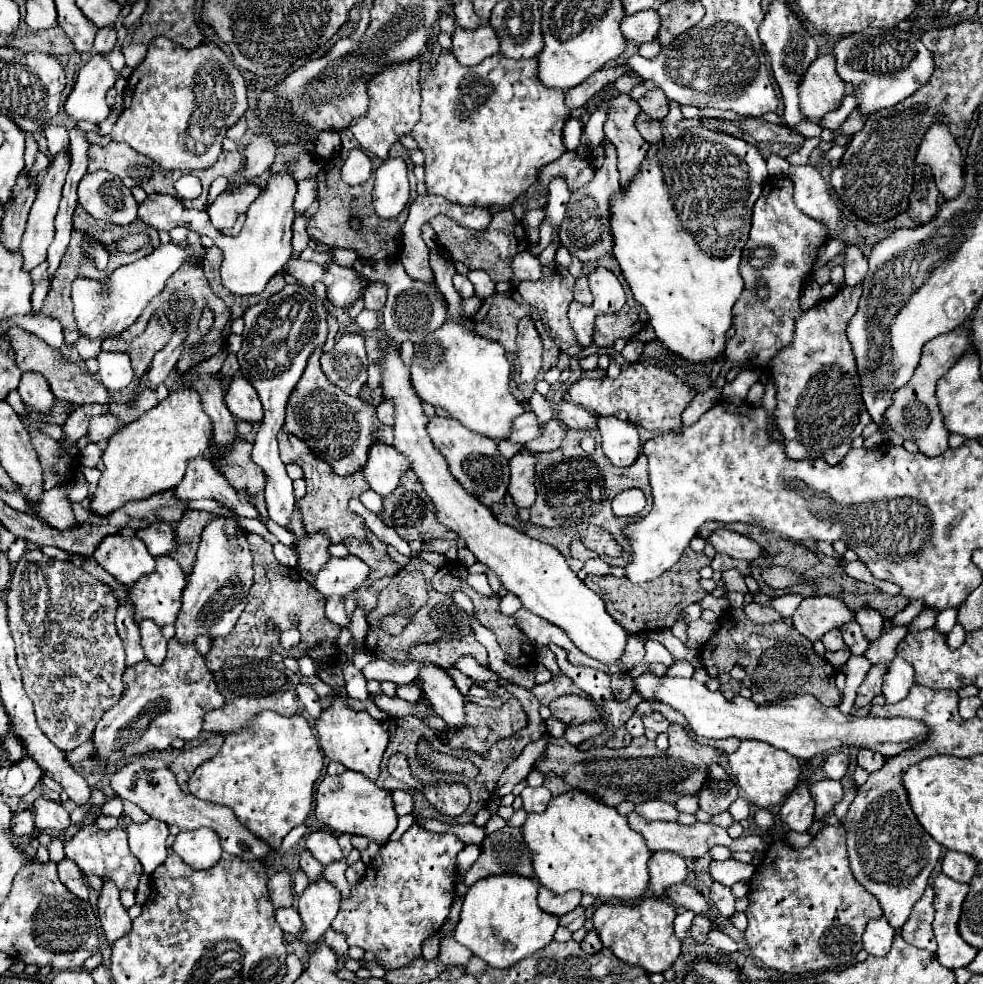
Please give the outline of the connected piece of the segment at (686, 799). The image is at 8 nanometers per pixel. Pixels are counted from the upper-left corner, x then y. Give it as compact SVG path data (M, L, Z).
M682 796L678 802L676 802L676 808L678 812L688 812L688 814L696 814L698 812L698 796Z

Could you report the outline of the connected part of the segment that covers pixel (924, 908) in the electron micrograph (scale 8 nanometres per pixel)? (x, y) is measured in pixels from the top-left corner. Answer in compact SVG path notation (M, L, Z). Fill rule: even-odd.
M928 886L924 896L914 904L910 918L902 926L902 938L916 948L936 952L936 940L932 932L932 920L934 920L932 898L934 898L934 888Z

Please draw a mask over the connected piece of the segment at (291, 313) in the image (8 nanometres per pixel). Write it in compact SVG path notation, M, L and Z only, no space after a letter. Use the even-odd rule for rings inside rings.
M288 284L274 296L260 300L258 304L250 306L244 312L244 322L246 322L242 334L244 342L238 352L240 374L246 380L250 380L264 406L264 420L254 440L252 460L258 466L262 466L266 472L264 496L266 496L268 514L282 528L288 528L294 514L294 490L292 490L292 480L286 474L284 462L278 456L278 432L284 426L288 398L296 388L298 380L302 378L308 358L328 338L328 316L330 312L326 304L320 302L316 294L312 292L288 294Z

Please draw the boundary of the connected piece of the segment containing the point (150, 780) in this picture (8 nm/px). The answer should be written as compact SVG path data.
M140 758L136 762L124 766L122 770L118 770L112 776L110 786L114 788L116 796L138 804L150 818L156 818L166 824L176 824L180 830L210 828L210 830L218 832L218 836L222 840L222 850L238 856L242 860L260 860L266 854L270 854L270 848L260 838L256 838L250 830L246 830L236 820L236 816L230 808L212 804L212 802L204 802L192 794L182 792L180 786L176 784L174 774L168 770L168 766L160 758Z

